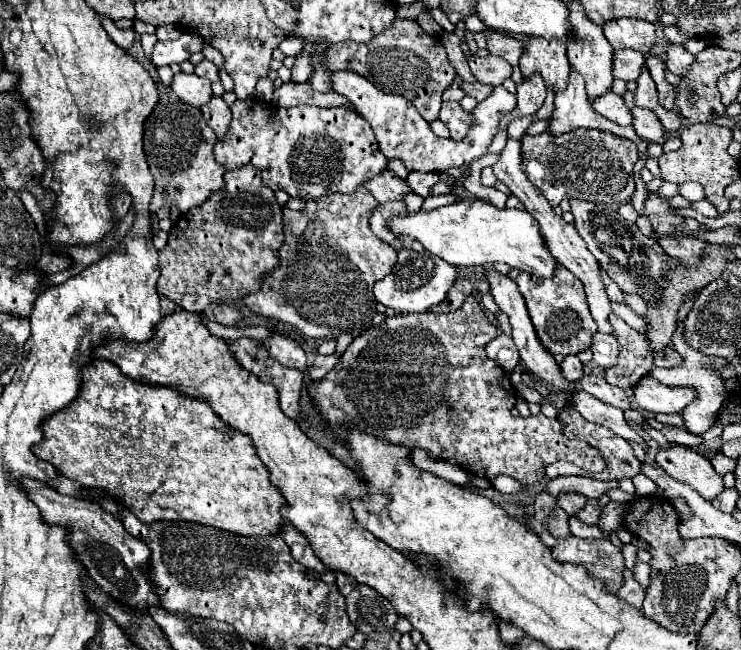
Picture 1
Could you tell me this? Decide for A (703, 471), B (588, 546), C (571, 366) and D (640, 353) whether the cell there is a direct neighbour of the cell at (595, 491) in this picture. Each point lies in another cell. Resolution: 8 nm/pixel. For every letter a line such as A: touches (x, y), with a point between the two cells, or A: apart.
A: apart
B: apart
C: apart
D: apart

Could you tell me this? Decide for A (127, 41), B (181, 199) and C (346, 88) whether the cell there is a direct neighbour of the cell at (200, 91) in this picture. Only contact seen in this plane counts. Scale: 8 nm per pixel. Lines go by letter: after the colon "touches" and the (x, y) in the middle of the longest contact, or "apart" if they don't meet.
A: apart
B: touches (189, 104)
C: apart

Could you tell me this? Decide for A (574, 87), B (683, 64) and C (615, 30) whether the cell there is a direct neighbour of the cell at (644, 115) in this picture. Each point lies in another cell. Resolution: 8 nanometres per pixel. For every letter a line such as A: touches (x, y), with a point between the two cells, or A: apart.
A: touches (639, 136)
B: apart
C: apart

